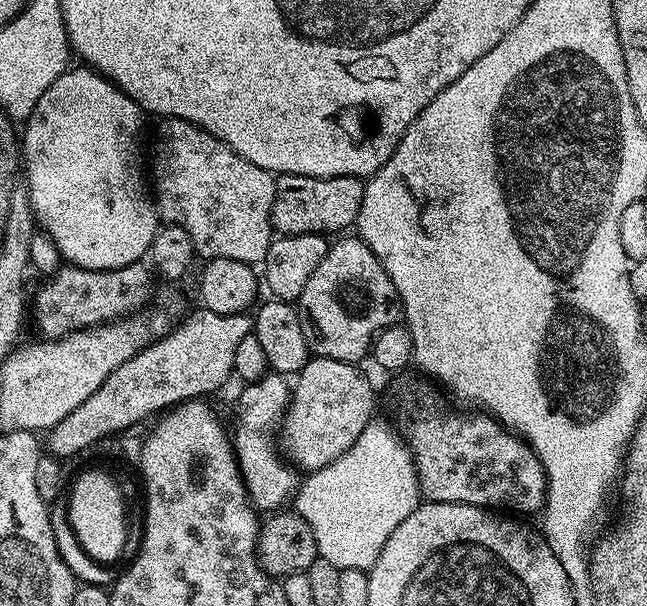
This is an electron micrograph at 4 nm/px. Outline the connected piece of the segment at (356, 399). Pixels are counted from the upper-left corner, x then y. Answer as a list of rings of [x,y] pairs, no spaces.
[[[312,356],[295,377],[288,410],[284,414],[282,448],[297,469],[305,473],[317,472],[322,466],[334,462],[334,458],[354,446],[358,434],[372,423],[376,392],[358,369],[356,364]]]

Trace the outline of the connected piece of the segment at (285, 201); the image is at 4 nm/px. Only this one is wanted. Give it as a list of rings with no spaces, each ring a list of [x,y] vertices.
[[[281,175],[276,182],[272,227],[282,236],[343,233],[355,225],[358,210],[362,210],[364,185],[365,181],[359,176],[321,178]]]

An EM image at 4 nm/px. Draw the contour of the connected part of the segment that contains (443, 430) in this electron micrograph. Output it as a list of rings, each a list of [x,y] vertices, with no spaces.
[[[431,383],[428,384],[408,384],[397,394],[394,419],[395,431],[407,444],[416,467],[416,481],[420,483],[421,497],[434,504],[469,504],[475,508],[503,510],[508,514],[543,513],[548,497],[548,479],[535,450],[516,433],[509,432],[499,420],[493,420],[487,414],[459,416],[456,412],[447,412],[440,405],[441,393]]]

